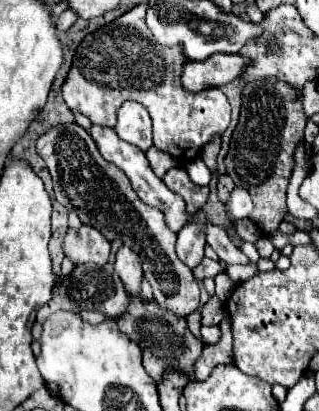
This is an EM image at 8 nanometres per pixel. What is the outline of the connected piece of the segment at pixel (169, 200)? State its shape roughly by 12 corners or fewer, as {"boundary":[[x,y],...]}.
{"boundary":[[91,125],[101,157],[129,177],[143,203],[175,233],[193,219],[161,183],[139,147],[111,127]]}

